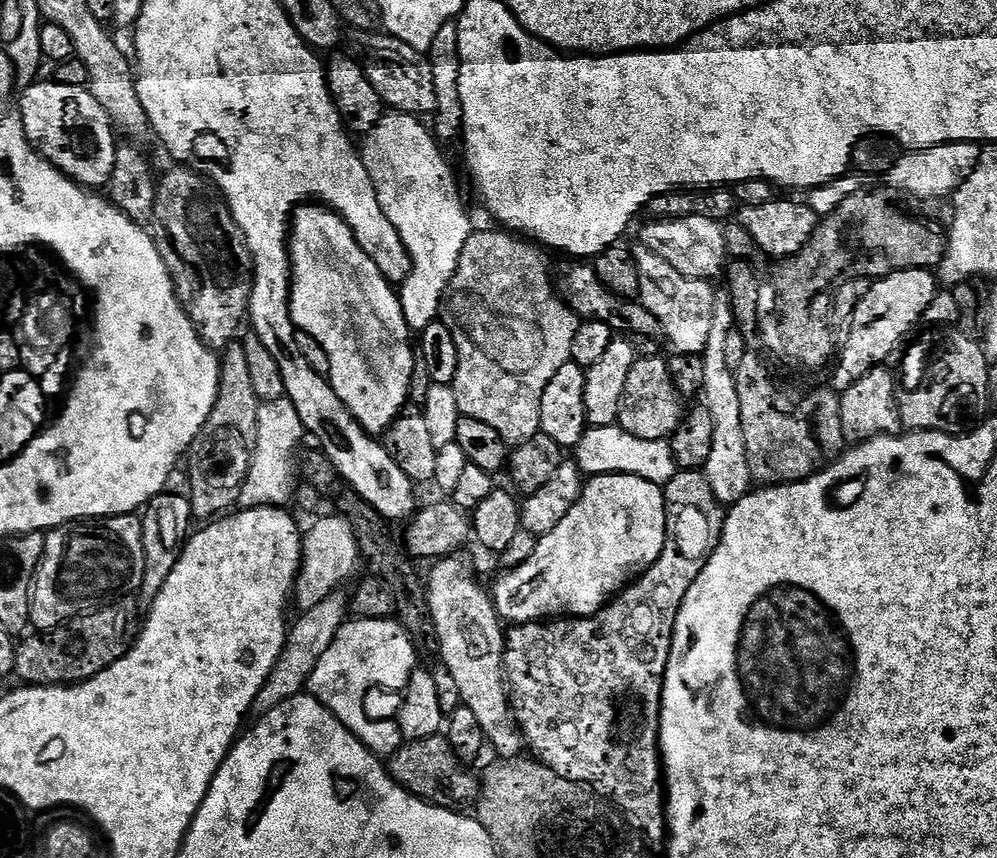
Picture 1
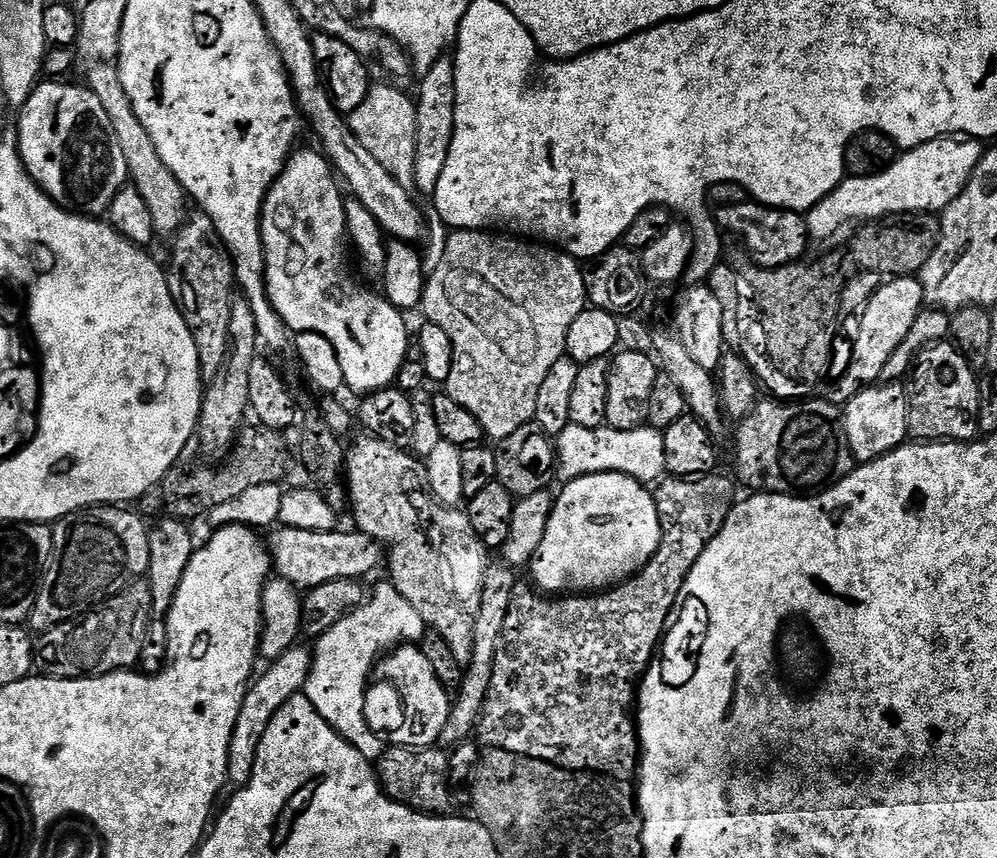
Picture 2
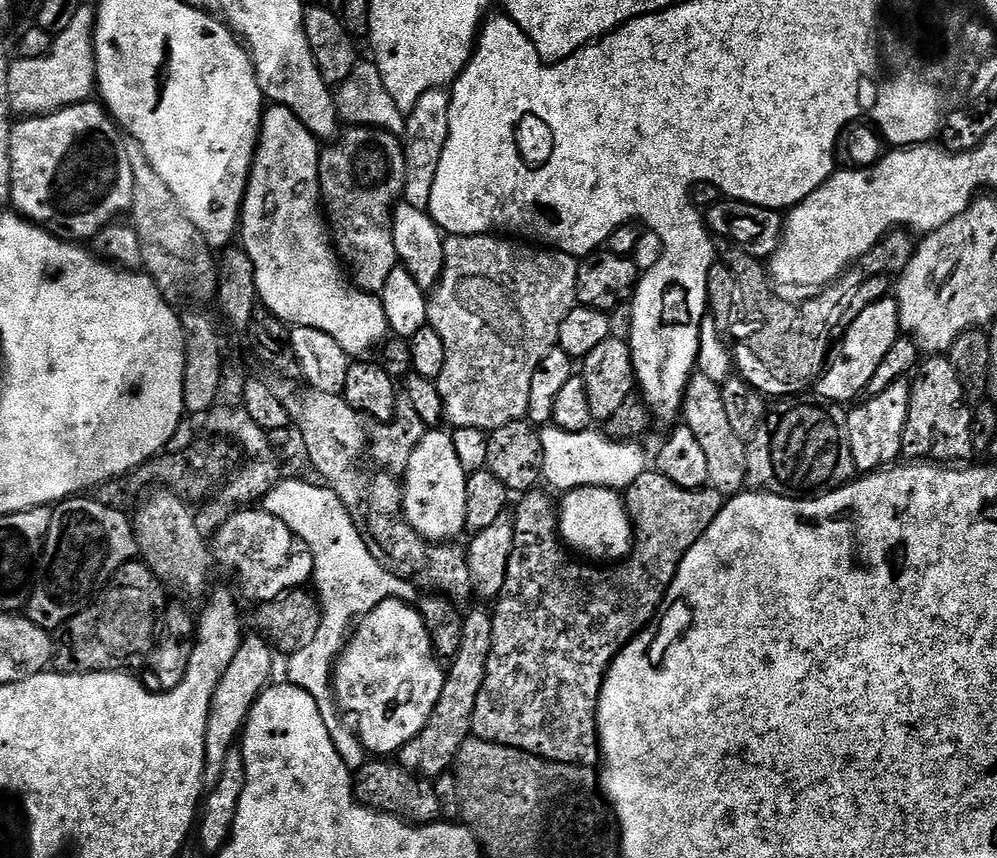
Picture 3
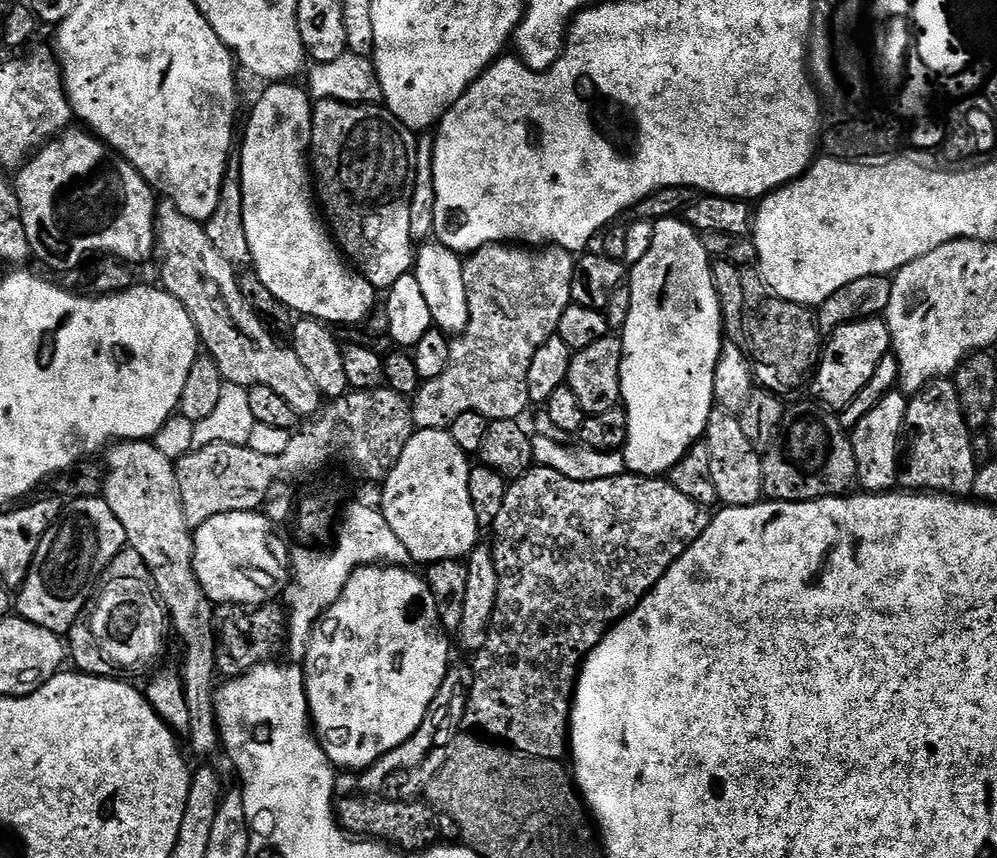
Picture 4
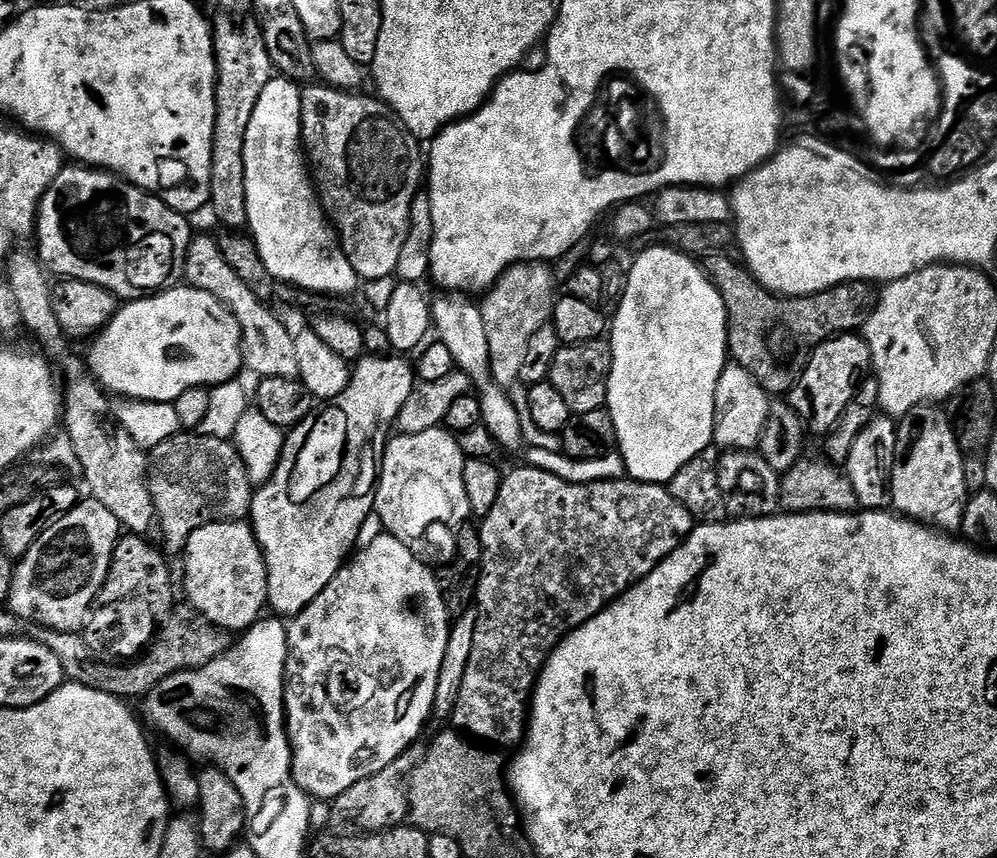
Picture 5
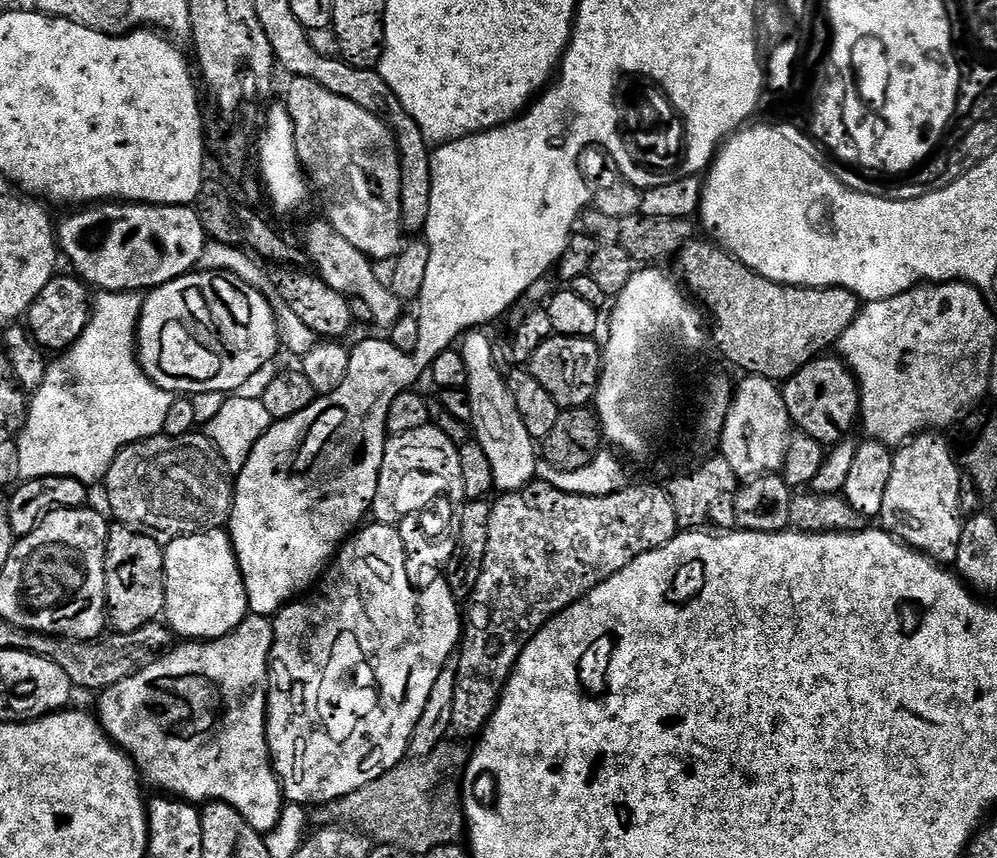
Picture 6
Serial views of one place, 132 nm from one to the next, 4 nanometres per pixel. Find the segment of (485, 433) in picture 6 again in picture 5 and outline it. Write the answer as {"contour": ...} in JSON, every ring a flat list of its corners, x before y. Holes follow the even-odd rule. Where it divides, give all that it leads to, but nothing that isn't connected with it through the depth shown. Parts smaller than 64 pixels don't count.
{"contour":[[440,294,431,301,432,323,434,332,439,343,450,349,450,354,454,354,456,366,459,371,467,376,473,385,476,384,480,405,482,406,482,423,490,434,494,434,496,441,500,443,501,449,516,448,524,440,524,424,522,412,516,409,516,404,507,396,505,389,497,384,492,378,492,351,490,342,486,336,486,322,480,313,480,304,471,304,469,297,464,294]]}

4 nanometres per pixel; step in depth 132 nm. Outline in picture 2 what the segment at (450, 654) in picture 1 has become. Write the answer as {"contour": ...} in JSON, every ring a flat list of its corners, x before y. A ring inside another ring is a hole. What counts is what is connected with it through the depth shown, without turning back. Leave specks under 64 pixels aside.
{"contour":[[360,434,356,445,346,452,346,479,350,513,356,519,355,527,376,540,385,549,386,569,390,582,422,614,425,625,431,631,442,634,446,646,454,650,461,666,467,665,474,646,474,618,482,600,482,578,490,563,489,549,474,534,467,511,460,506,441,504,429,491,428,469,421,457,405,450,399,444,382,442,376,436]]}

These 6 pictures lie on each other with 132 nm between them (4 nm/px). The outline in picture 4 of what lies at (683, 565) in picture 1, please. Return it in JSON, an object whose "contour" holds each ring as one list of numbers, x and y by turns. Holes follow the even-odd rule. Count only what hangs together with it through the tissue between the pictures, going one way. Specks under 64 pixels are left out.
{"contour":[[533,466,526,474,515,477,506,490,506,502,502,502,502,511,492,523,490,532,496,537,490,540,492,557,498,572,498,598,494,606,492,621,488,627,488,637,475,653,473,664,470,664,470,687,464,728,476,734,483,734,496,742,503,742,507,747,515,748,525,756,536,760,563,761,564,751,570,748,570,721,573,719,572,705,574,689,580,674,580,665,584,659,602,642,612,625,617,624,623,616,628,616,646,598,646,594,670,570,670,566,688,549,706,530,710,519,709,513,698,503,690,502,686,494,674,490,667,479,654,476,637,476,625,474,611,476,605,480,571,480,566,474,558,474,553,468]]}

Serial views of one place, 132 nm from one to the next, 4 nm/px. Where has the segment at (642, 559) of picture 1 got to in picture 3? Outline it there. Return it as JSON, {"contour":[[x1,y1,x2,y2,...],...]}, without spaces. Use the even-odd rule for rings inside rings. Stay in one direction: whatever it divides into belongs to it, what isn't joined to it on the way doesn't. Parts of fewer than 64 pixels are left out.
{"contour":[[575,488,573,492,563,493,561,500,564,501,558,504,560,538,573,553,581,552,576,554,592,562,619,562,631,552,632,517,628,514,625,497,617,489]]}

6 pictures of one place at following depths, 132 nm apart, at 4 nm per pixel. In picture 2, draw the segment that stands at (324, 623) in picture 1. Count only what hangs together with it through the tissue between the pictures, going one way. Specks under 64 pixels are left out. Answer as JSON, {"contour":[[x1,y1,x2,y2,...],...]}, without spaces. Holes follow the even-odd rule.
{"contour":[[293,646,286,650,284,654,267,665,269,668,266,669,261,676,259,673,259,675,249,683,248,693,244,695,242,710,238,710,238,718,234,722,234,730,230,738,230,746,228,747,228,770,226,773,227,779,240,780,236,782,247,781,249,773,252,772,252,759,256,757,256,747,262,738,262,734,266,732,266,726,270,722,270,718,291,696,299,696,303,693,304,682,308,677,308,669,312,667,312,653,307,647,305,649,300,647,301,646]]}

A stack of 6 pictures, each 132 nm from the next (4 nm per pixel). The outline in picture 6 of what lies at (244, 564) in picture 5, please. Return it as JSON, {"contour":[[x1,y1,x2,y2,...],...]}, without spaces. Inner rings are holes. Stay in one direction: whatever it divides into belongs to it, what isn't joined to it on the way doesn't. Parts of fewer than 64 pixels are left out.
{"contour":[[224,530,195,532,177,540,171,540,164,549,164,611,163,619,177,637,188,642,207,642,230,634,248,615,246,586,242,582,242,570,238,566,232,537]]}

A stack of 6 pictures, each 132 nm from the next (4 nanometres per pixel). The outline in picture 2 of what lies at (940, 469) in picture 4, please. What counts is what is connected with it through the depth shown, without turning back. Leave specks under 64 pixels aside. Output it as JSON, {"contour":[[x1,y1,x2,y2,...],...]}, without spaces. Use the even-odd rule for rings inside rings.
{"contour":[[951,342,929,344,920,353,906,384,908,393,908,434,913,441,943,442,954,440,967,442,977,439,976,419,979,418,979,386,978,373,976,374,975,370,972,369,972,364,973,361]]}

